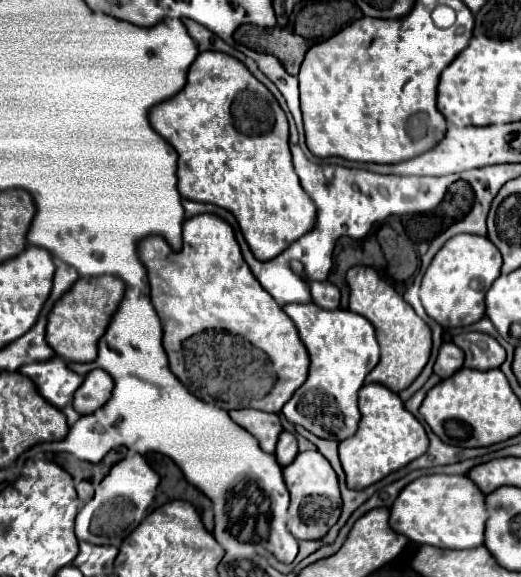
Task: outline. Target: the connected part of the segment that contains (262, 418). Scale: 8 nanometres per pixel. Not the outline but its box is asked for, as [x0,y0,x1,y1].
[229,410,283,454]

